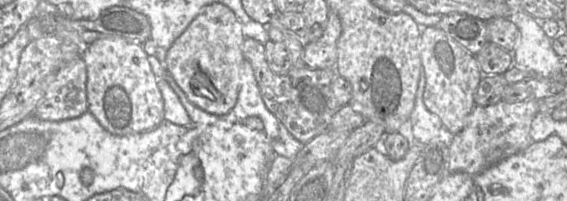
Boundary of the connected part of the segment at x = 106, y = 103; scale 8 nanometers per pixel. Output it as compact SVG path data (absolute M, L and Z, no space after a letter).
M101 38L90 43L82 60L87 69L88 111L114 135L130 135L157 127L164 120L164 101L142 44L123 38Z

